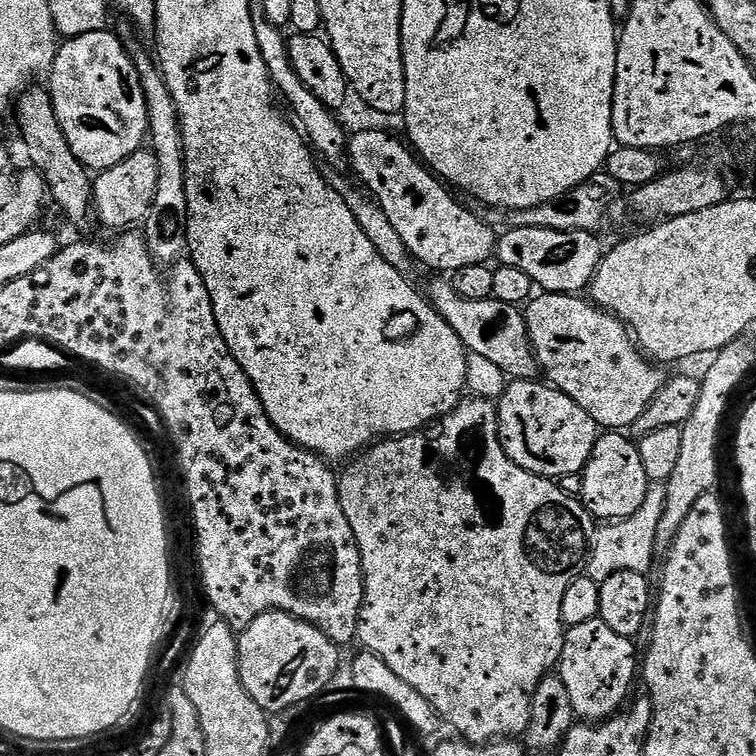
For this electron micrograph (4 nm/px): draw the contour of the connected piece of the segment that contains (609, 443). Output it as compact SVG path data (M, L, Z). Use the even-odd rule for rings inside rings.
M616 430L599 435L582 473L584 480L581 501L593 519L602 522L629 517L642 506L642 501L646 498L650 481L642 463L640 449L635 441L630 442L625 436L625 433Z

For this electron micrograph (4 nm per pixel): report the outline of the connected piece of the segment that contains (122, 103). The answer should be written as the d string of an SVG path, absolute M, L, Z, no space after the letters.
M97 30L65 39L57 47L50 73L52 105L56 111L58 126L62 126L62 134L66 134L70 150L74 150L74 158L78 158L78 162L82 162L89 170L118 166L118 162L141 151L143 144L140 143L143 140L145 143L148 136L148 107L142 94L140 75L128 54L125 41L120 41L114 33L108 31Z

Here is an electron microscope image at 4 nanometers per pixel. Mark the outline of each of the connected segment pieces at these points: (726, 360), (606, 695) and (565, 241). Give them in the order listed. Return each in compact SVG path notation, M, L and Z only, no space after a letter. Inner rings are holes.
M721 348L711 359L712 364L700 378L699 398L694 410L687 421L682 425L682 451L678 457L678 467L674 474L664 484L666 490L666 510L662 512L662 519L658 522L658 538L656 551L667 554L672 543L678 538L678 532L690 518L690 510L698 503L698 498L709 495L720 476L720 423L728 410L730 400L741 384L742 380L753 373L753 364L730 362L730 350Z
M598 618L565 631L558 675L566 682L570 702L581 721L607 720L625 707L628 691L638 680L638 656L636 660L636 648L632 644L635 644L633 637L610 630Z
M510 228L497 239L495 259L500 264L514 266L514 270L530 274L533 285L544 292L580 294L583 288L585 291L591 285L600 269L600 238L590 232Z

